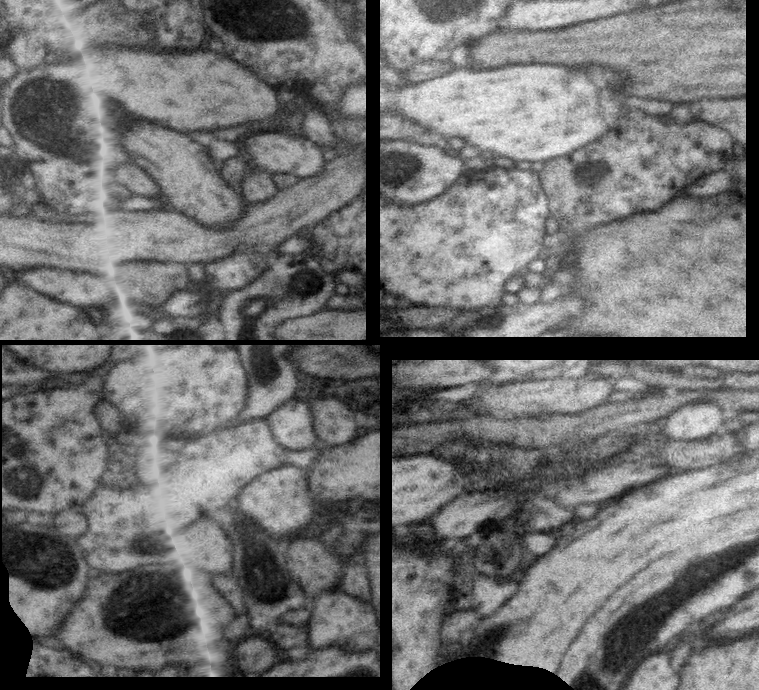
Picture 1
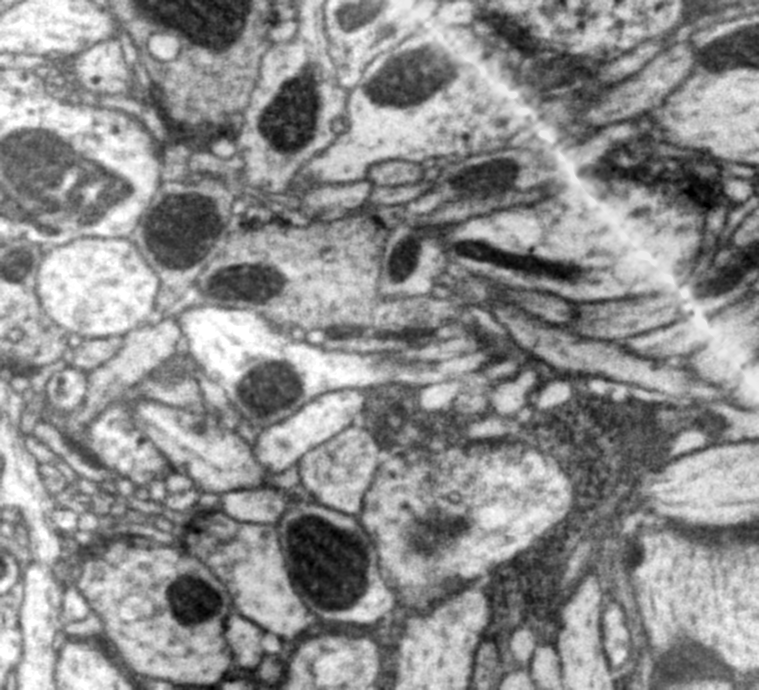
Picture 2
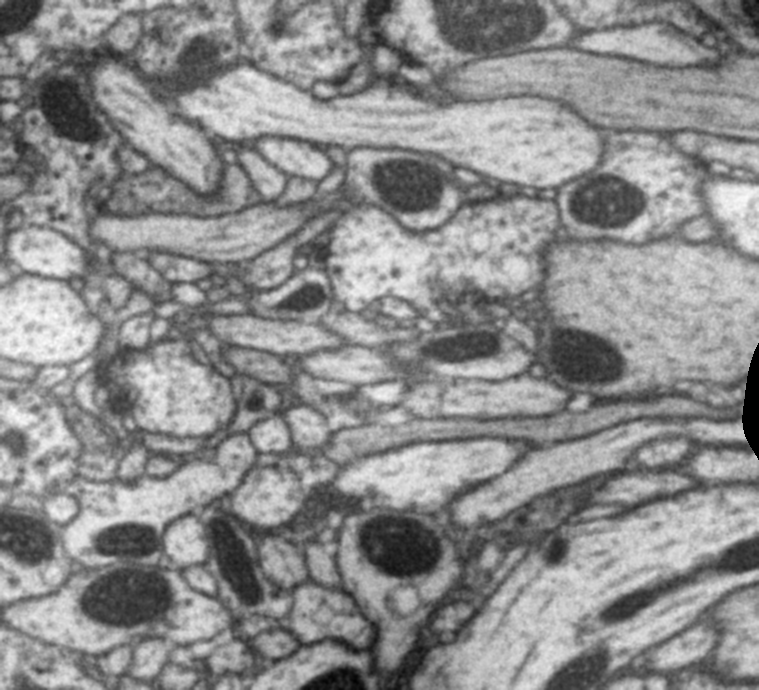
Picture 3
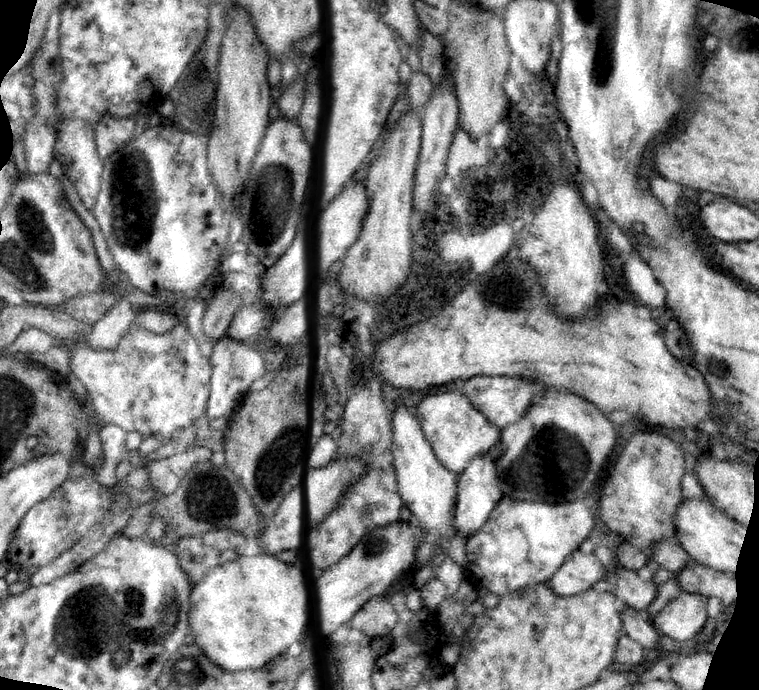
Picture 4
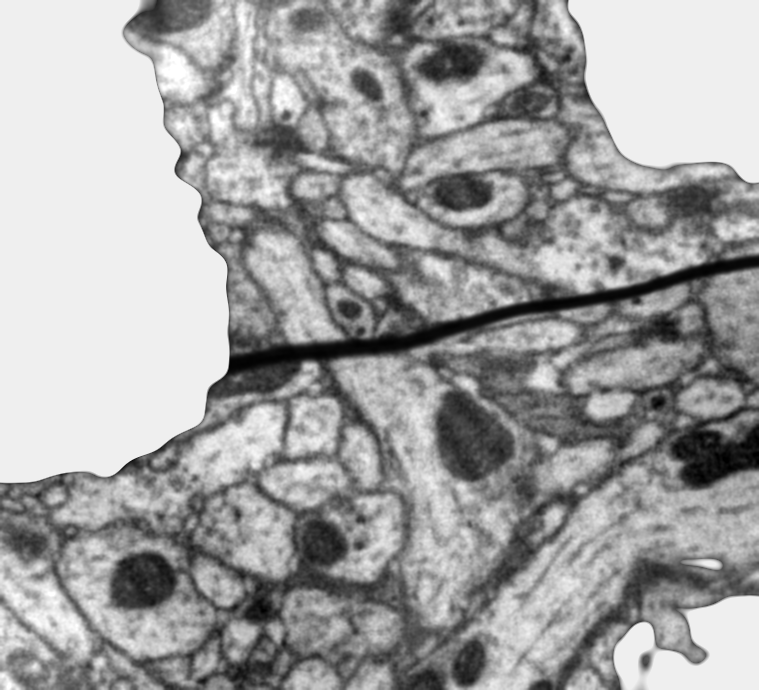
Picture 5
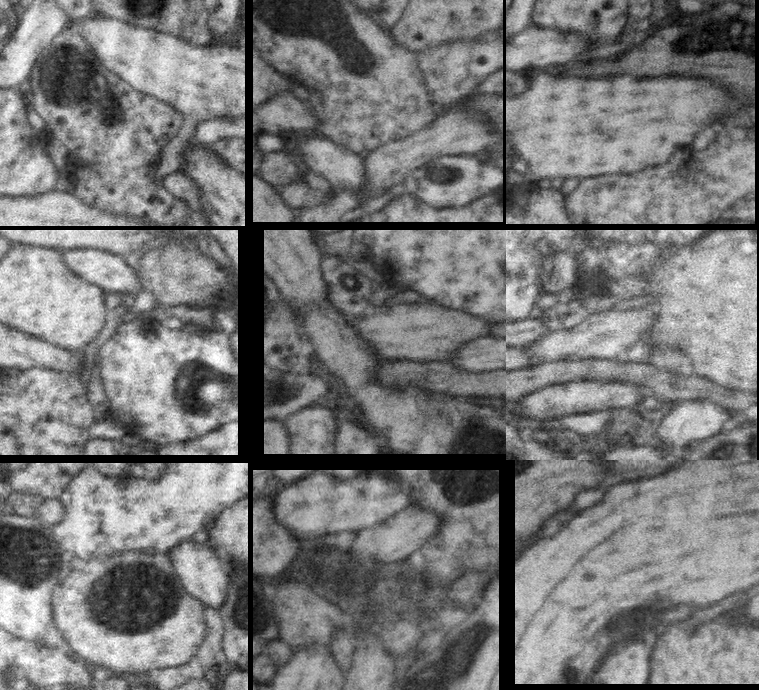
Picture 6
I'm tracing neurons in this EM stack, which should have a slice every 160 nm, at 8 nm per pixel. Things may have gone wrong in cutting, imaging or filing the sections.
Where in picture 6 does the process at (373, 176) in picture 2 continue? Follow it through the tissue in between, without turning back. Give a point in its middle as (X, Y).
(278, 168)

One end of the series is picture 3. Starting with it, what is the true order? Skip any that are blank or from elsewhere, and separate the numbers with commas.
3, 1, 6, 5, 4, 2

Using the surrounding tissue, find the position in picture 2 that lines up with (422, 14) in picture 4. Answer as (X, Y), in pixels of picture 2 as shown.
(704, 293)

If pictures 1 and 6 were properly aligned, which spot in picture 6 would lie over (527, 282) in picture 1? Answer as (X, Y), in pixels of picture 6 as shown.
(541, 308)

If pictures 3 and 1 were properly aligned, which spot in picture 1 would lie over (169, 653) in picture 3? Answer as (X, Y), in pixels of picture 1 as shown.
(194, 659)

